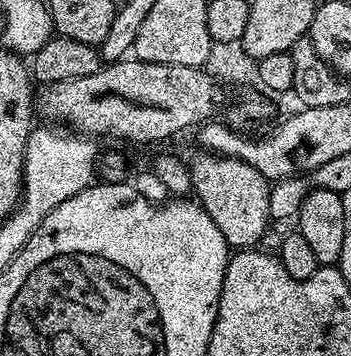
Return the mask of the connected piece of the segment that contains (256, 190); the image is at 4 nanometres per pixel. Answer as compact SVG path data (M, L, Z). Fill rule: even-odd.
M209 151L199 152L195 161L189 162L190 187L198 204L212 215L212 223L220 227L226 244L231 250L252 249L272 225L268 211L271 182L256 167L235 157L222 157Z

